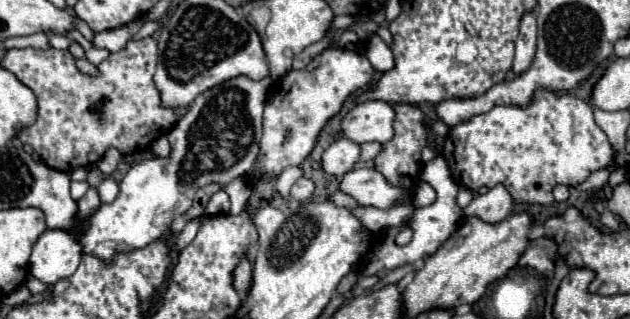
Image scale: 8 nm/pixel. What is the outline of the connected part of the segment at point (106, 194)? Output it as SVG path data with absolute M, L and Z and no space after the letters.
M106 178L100 186L98 186L98 194L100 194L100 200L102 202L114 202L116 196L118 196L120 188L118 184L112 180L112 178Z

